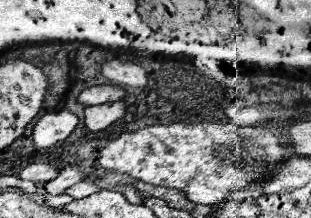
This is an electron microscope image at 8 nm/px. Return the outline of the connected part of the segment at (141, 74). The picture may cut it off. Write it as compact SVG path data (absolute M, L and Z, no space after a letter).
M112 59L102 65L102 75L110 79L118 87L144 87L146 85L146 71L130 61Z

